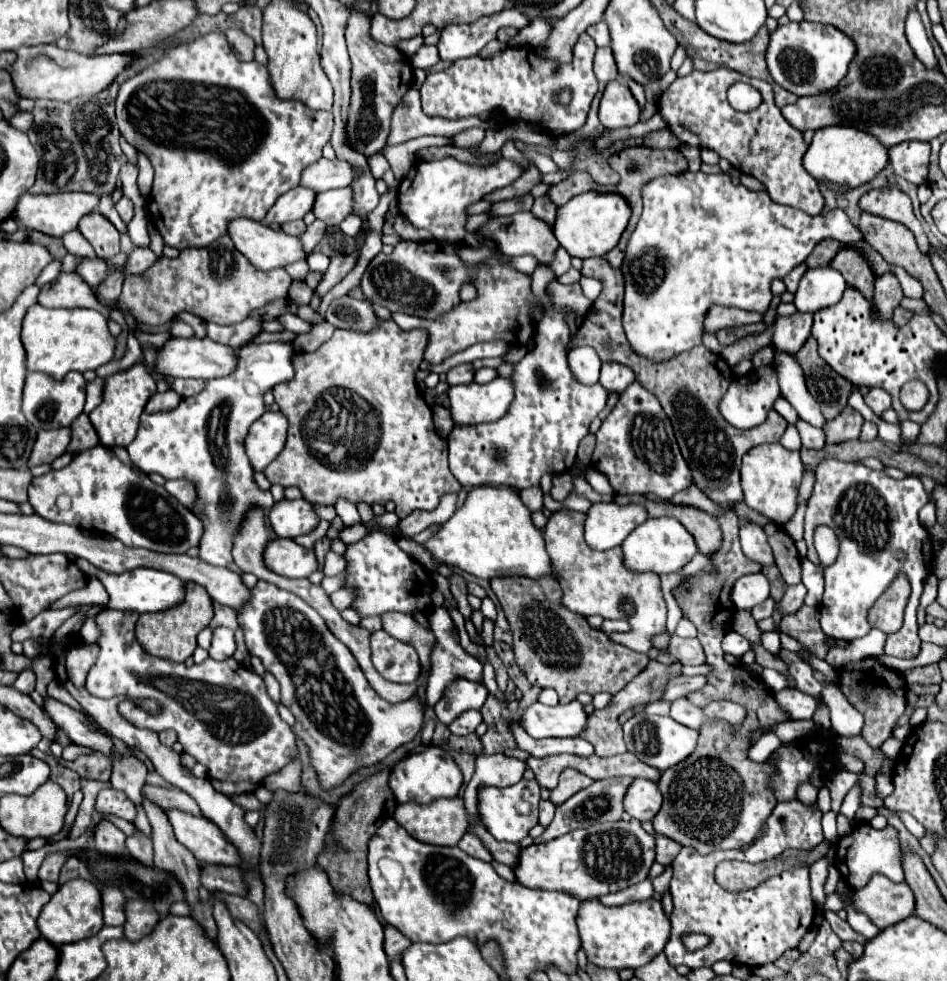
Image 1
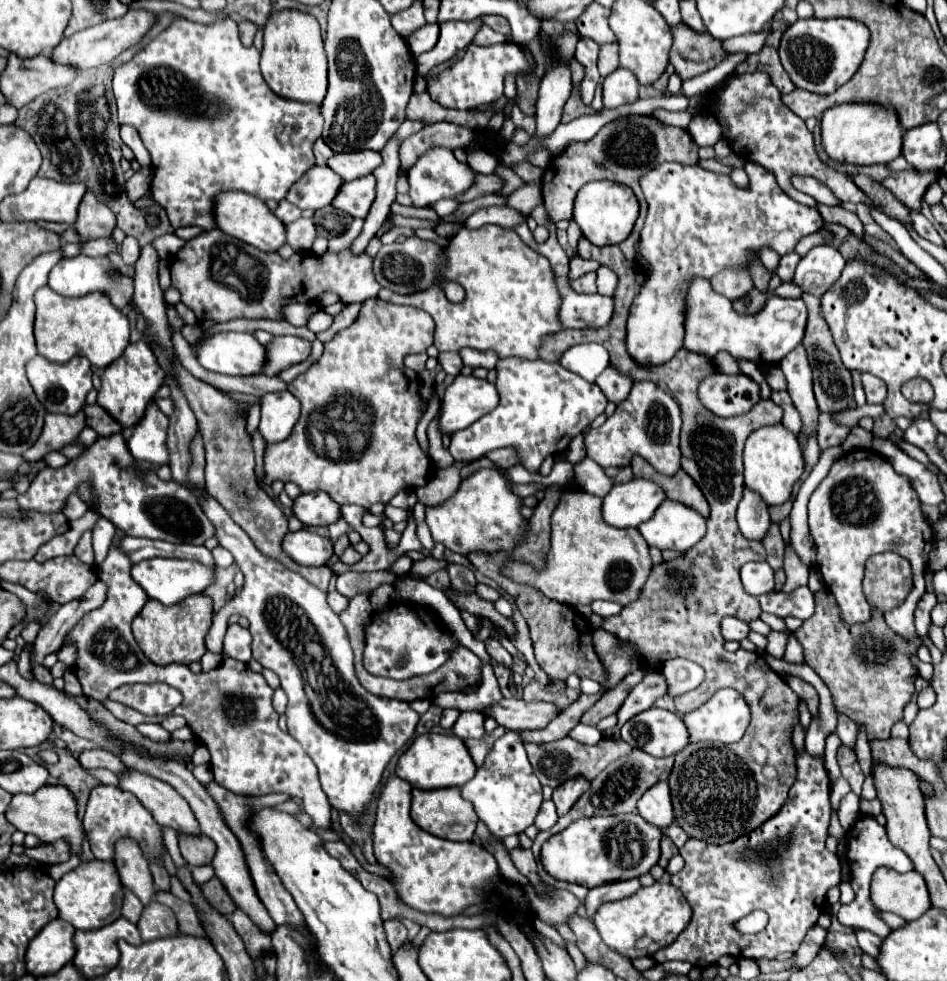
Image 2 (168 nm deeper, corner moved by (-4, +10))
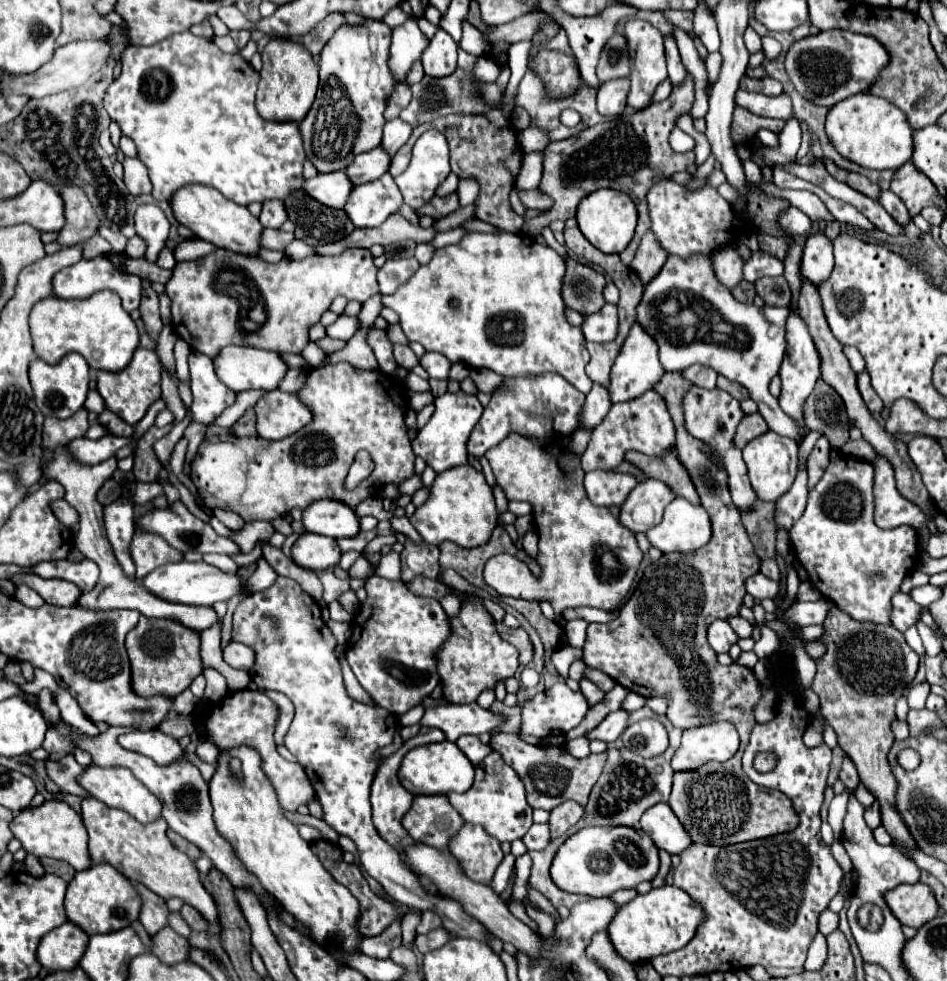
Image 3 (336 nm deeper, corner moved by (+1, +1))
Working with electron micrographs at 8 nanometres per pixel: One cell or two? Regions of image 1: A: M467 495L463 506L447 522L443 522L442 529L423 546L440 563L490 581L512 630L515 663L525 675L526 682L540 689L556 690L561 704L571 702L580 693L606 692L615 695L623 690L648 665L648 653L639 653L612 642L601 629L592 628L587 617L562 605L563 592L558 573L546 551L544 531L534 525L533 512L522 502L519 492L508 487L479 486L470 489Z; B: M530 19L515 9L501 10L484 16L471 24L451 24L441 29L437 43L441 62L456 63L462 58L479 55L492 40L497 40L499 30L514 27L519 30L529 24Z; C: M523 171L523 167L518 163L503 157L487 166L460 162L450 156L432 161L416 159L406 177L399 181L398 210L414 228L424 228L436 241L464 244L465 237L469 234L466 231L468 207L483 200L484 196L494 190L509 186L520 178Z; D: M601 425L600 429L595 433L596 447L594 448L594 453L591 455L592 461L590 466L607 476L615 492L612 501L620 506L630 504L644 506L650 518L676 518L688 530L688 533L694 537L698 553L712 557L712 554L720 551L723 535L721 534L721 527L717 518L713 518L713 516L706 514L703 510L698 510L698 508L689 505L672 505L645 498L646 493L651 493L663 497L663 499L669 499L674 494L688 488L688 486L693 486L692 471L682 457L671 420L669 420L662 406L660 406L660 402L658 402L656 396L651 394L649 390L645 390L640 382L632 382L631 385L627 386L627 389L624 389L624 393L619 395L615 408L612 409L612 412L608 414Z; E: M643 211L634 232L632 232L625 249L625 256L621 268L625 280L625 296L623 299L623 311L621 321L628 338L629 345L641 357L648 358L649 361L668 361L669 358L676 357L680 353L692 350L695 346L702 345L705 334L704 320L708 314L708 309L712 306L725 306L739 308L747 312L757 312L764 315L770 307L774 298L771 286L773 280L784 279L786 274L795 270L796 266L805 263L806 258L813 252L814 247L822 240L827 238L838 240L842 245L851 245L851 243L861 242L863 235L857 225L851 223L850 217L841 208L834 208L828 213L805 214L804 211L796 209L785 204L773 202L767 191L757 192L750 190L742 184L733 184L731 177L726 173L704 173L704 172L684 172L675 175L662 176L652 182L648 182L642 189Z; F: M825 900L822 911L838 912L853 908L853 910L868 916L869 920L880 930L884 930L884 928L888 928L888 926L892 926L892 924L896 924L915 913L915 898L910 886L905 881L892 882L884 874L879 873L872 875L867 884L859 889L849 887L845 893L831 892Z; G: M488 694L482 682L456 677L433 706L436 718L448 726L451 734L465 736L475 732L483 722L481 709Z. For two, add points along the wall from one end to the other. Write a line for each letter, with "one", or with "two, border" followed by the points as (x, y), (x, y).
A: two, border (488, 580), (493, 577), (504, 576), (523, 576), (534, 579), (549, 576), (557, 580)
B: one
C: one
D: two, border (615, 495), (628, 493), (644, 495)
E: one
F: one
G: two, border (480, 711), (474, 708), (466, 709), (447, 725)

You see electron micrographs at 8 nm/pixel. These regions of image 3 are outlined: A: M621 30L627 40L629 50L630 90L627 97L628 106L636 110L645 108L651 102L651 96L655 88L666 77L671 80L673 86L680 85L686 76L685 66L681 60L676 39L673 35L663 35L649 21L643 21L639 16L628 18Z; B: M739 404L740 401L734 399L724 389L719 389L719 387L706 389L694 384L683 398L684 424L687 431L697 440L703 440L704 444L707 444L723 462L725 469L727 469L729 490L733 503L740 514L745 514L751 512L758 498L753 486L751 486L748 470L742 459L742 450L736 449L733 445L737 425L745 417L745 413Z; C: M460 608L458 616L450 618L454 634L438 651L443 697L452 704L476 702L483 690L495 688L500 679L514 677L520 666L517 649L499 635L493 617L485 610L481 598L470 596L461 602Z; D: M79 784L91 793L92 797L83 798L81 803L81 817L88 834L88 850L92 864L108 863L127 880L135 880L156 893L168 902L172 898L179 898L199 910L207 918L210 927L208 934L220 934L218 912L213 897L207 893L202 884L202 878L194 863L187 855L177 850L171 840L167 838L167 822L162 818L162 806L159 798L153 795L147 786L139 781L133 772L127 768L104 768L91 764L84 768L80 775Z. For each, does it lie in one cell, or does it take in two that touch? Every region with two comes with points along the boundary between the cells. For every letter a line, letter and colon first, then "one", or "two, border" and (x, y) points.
A: two, border (664, 37), (663, 49), (668, 76)
B: one
C: one
D: two, border (92, 797), (101, 800), (109, 806), (126, 810), (143, 823), (161, 818)

